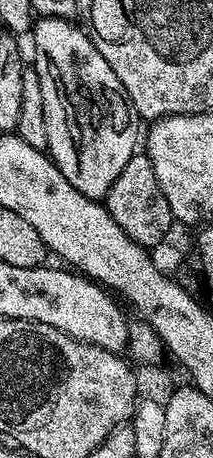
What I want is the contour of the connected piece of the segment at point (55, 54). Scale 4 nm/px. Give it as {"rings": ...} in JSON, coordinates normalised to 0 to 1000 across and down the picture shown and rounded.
{"rings":[[[230,35],[169,41],[155,63],[155,81],[164,79],[164,133],[155,133],[155,146],[174,170],[192,179],[192,214],[211,231],[211,284],[221,286],[216,330],[230,334],[239,347],[254,349],[258,360],[286,371],[286,380],[305,380],[315,395],[324,395],[362,417],[399,424],[427,437],[479,439],[488,430],[498,430],[502,417],[531,406],[531,397],[549,397],[568,371],[587,371],[606,345],[638,338],[643,323],[634,323],[634,312],[643,312],[648,306],[657,312],[662,306],[662,279],[653,288],[662,262],[657,255],[634,251],[634,234],[615,227],[615,216],[596,212],[596,199],[568,188],[549,162],[531,162],[531,144],[512,144],[512,135],[493,135],[493,127],[474,127],[474,118],[446,98],[446,87],[432,85],[404,68],[390,72],[380,63],[347,61],[333,50],[338,46],[315,39]]]}

